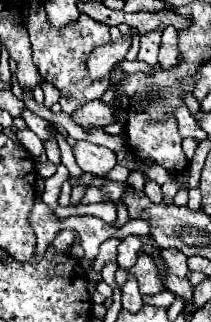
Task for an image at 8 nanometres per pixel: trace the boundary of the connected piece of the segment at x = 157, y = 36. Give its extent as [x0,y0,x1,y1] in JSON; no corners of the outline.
[137,29,161,65]

